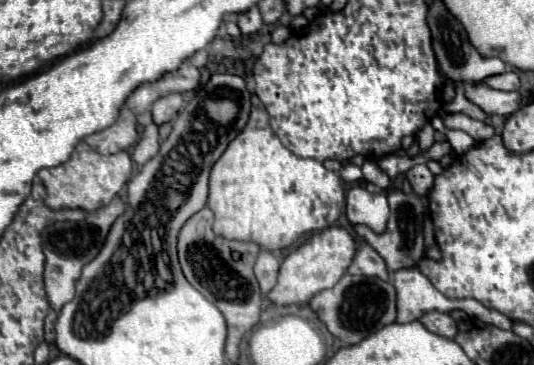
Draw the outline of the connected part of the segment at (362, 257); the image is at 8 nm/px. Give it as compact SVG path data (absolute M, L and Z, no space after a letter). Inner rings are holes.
M360 242L360 252L356 254L356 260L352 260L348 274L362 274L362 276L376 276L380 280L388 280L390 272L382 260L382 256L368 244Z

